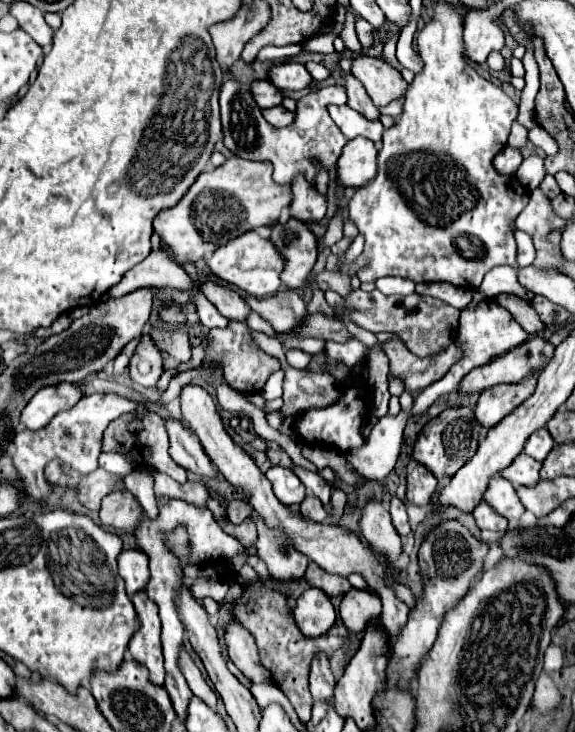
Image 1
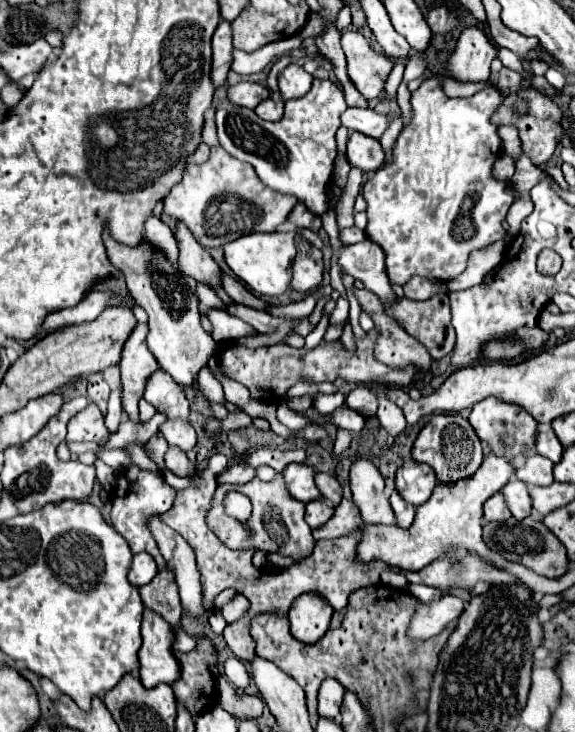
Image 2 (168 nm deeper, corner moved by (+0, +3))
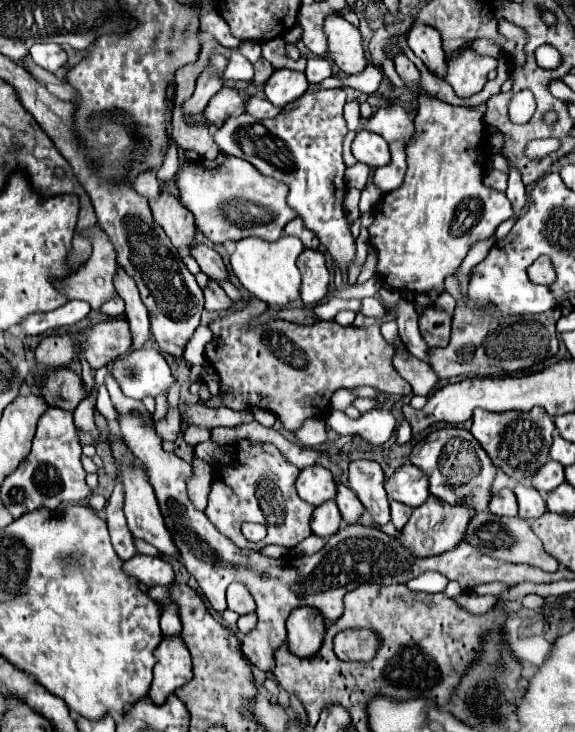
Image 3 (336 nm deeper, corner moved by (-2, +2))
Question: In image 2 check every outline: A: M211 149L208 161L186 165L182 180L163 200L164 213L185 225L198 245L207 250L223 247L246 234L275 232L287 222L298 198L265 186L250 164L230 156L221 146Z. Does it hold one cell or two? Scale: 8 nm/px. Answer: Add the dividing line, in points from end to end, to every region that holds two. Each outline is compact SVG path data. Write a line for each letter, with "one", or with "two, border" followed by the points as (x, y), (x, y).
A: one

